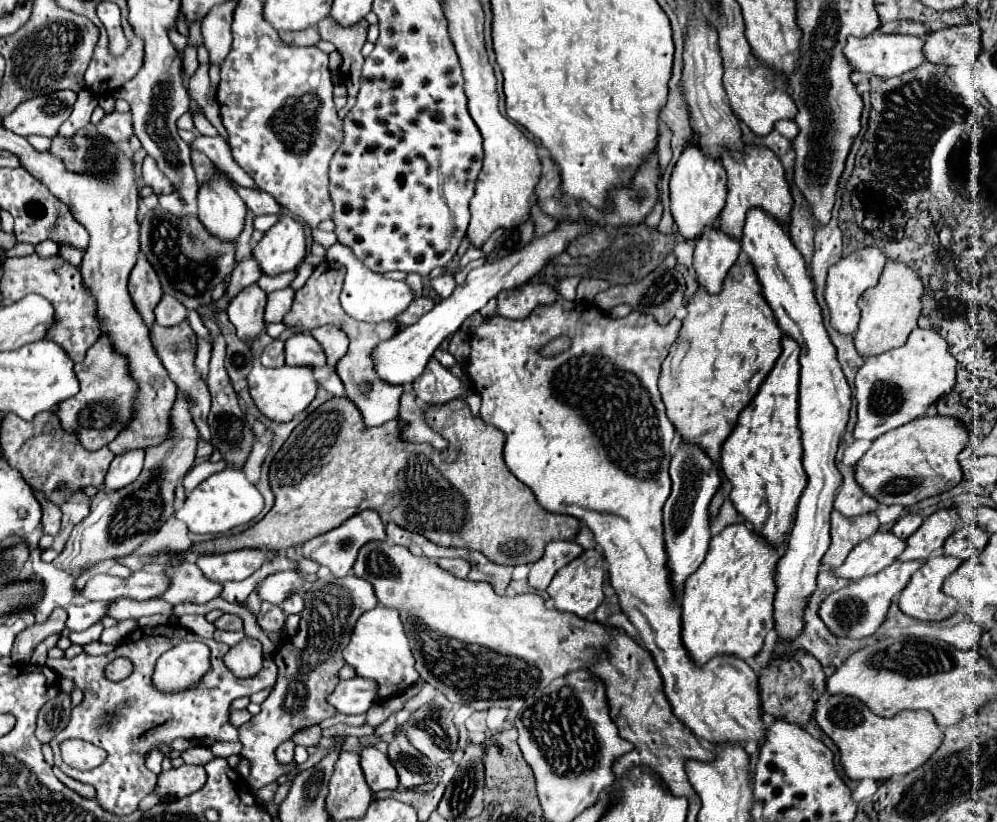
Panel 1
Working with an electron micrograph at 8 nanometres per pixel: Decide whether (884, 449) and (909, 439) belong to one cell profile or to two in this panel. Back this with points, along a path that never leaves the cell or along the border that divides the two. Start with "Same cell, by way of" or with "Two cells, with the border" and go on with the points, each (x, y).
Same cell, by way of (885, 452)

